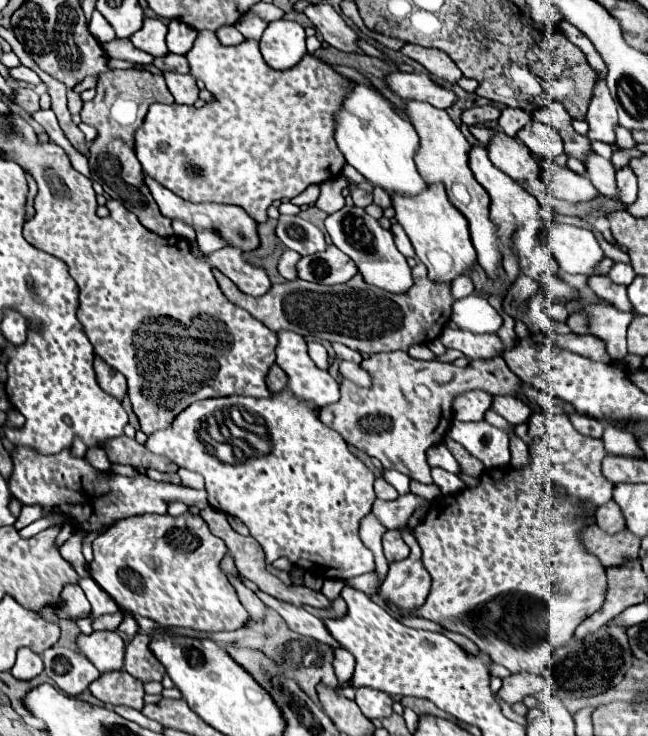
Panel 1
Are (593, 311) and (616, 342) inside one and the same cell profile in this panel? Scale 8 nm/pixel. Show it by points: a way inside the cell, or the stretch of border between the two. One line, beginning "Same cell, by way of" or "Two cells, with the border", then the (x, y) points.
Same cell, by way of (615, 319)

